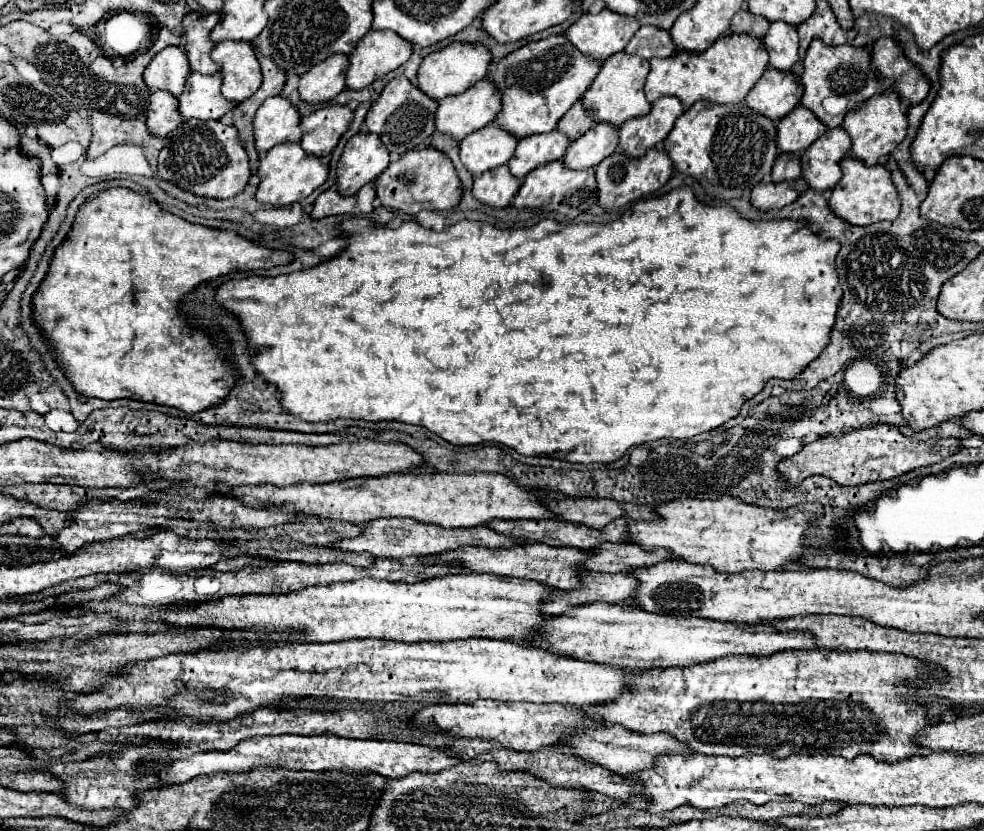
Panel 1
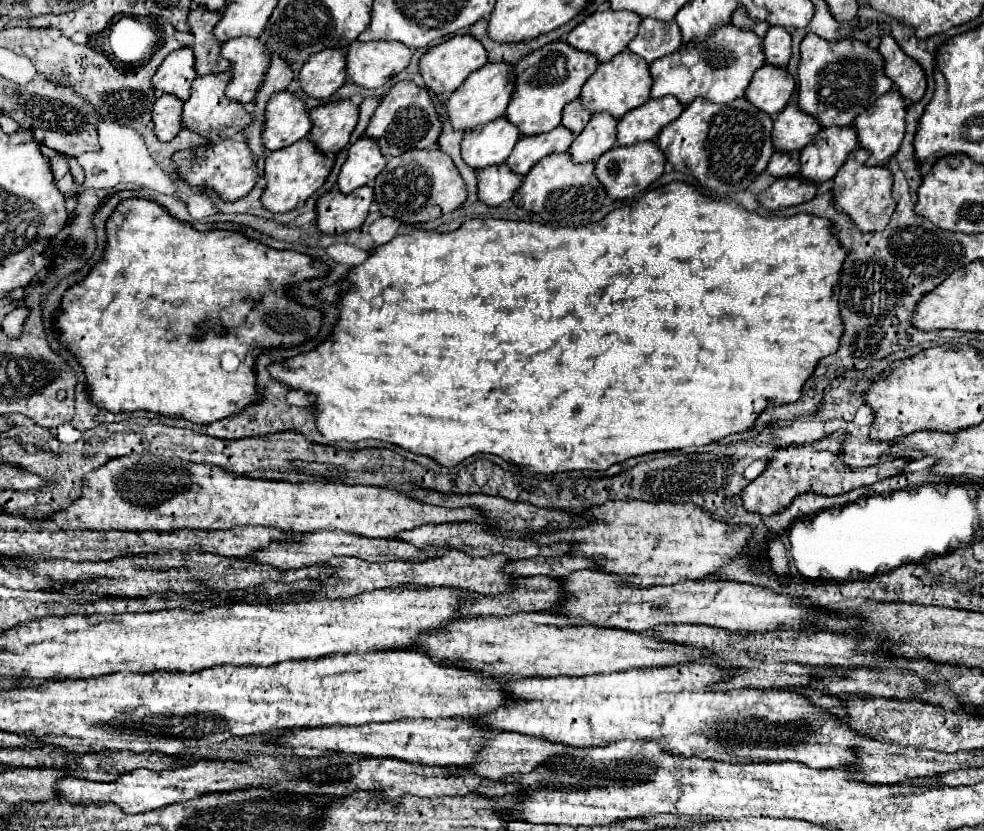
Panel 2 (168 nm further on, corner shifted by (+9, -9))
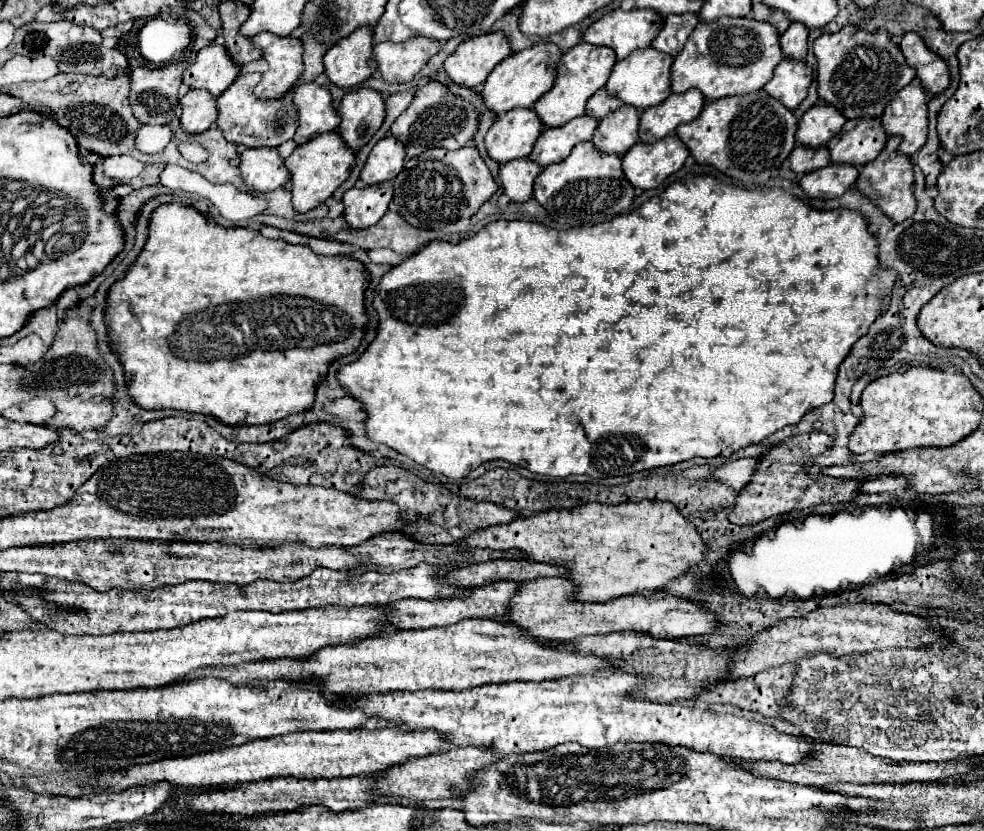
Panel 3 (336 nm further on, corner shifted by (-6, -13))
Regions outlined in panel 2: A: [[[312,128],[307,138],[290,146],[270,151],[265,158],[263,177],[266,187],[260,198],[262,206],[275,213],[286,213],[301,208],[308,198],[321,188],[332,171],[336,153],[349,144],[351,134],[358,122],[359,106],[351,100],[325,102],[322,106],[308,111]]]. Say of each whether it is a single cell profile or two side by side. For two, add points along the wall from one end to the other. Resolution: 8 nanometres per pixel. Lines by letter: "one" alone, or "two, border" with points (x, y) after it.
A: two, border (306, 139), (322, 153), (334, 155)

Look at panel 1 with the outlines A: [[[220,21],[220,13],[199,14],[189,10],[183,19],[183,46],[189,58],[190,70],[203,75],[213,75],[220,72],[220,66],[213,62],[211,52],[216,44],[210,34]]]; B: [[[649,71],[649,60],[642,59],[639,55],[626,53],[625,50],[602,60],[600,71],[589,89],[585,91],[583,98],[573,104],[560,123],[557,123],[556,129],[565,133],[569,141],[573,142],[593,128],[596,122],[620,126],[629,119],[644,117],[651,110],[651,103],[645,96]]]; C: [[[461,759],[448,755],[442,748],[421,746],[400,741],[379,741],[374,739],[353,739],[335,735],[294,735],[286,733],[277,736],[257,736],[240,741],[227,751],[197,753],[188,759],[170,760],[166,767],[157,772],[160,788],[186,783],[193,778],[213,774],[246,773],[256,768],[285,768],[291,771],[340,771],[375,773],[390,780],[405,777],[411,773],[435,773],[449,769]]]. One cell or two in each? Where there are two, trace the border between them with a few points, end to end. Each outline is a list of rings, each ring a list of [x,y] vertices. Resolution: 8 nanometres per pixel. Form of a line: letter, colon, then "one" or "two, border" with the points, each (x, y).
A: one
B: two, border (582, 98), (582, 104), (596, 121)
C: one

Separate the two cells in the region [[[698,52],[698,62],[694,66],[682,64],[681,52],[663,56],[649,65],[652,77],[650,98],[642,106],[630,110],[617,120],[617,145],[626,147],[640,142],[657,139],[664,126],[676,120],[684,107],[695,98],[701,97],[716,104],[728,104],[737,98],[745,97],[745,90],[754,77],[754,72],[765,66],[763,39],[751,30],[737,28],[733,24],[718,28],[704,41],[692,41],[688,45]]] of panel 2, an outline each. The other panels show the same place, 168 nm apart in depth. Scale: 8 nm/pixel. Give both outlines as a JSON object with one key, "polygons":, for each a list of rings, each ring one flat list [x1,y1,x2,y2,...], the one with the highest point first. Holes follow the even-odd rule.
{"polygons":[[[731,23,718,28,704,41,692,41,688,47,693,52,698,52,698,62,694,66,682,64,681,52,663,56,649,65,653,81,650,89,652,98,674,96,684,107,698,97,716,104,728,104,745,97,745,90,752,81,754,72,765,66,763,39,751,30,737,28]],[[674,96,650,97,642,106,638,106,635,110,630,110,623,118,617,120,617,145,626,147,644,141,655,141,662,128,670,124,672,120,676,120,683,110,683,104,680,104,680,101]]]}

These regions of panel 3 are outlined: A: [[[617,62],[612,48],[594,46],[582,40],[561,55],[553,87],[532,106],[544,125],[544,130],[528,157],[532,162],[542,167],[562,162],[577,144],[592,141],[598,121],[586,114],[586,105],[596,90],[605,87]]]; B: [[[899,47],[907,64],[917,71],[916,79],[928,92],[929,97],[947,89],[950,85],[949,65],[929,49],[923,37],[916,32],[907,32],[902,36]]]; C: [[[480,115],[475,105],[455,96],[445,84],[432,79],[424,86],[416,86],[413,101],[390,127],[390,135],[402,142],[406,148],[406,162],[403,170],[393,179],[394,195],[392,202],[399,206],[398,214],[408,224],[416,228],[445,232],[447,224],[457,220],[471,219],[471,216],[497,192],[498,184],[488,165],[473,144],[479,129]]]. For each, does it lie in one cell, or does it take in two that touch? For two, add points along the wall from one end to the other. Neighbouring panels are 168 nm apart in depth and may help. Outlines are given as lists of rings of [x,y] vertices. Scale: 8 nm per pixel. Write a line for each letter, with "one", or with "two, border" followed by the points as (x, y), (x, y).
A: two, border (585, 113), (583, 112), (577, 117), (555, 127), (544, 127)
B: one
C: two, border (472, 144), (470, 143), (456, 149), (430, 147), (406, 159)

